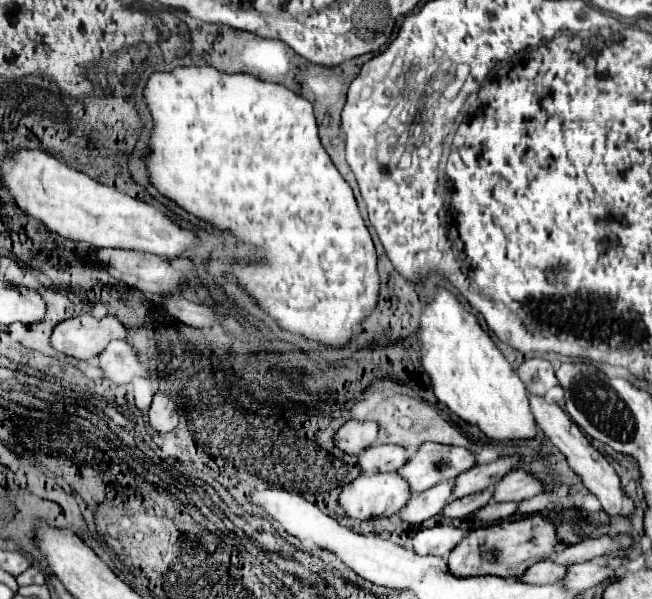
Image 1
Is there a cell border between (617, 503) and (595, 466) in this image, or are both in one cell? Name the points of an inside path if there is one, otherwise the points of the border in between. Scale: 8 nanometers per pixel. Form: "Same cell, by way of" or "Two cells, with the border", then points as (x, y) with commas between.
Same cell, by way of (607, 483)

